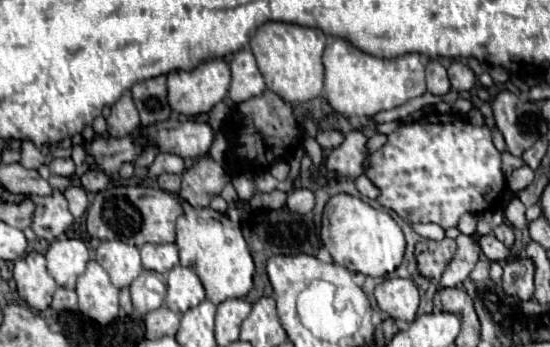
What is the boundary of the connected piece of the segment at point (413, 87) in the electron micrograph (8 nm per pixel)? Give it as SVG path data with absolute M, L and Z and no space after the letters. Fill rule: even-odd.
M335 38L323 54L325 96L329 106L343 114L373 118L377 112L393 110L411 98L425 94L425 66L419 54L403 54L397 58L377 58L357 50L343 38Z

